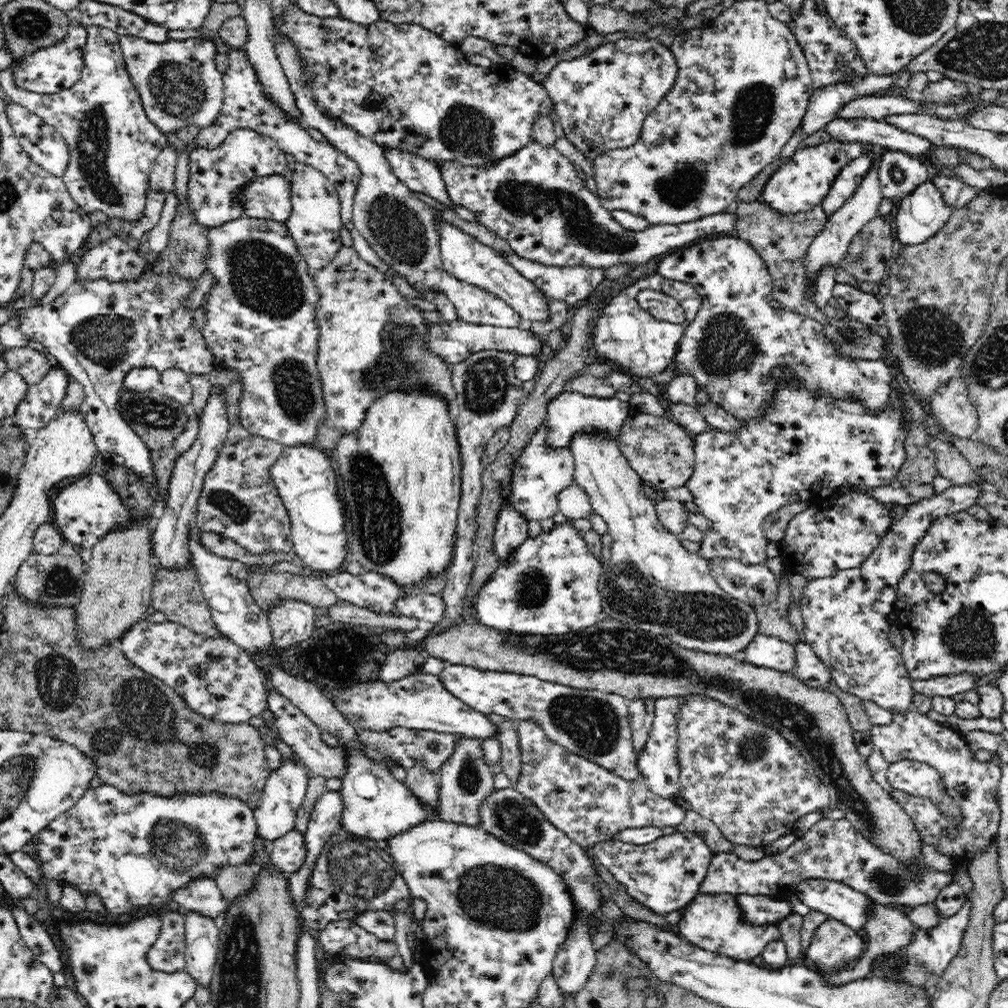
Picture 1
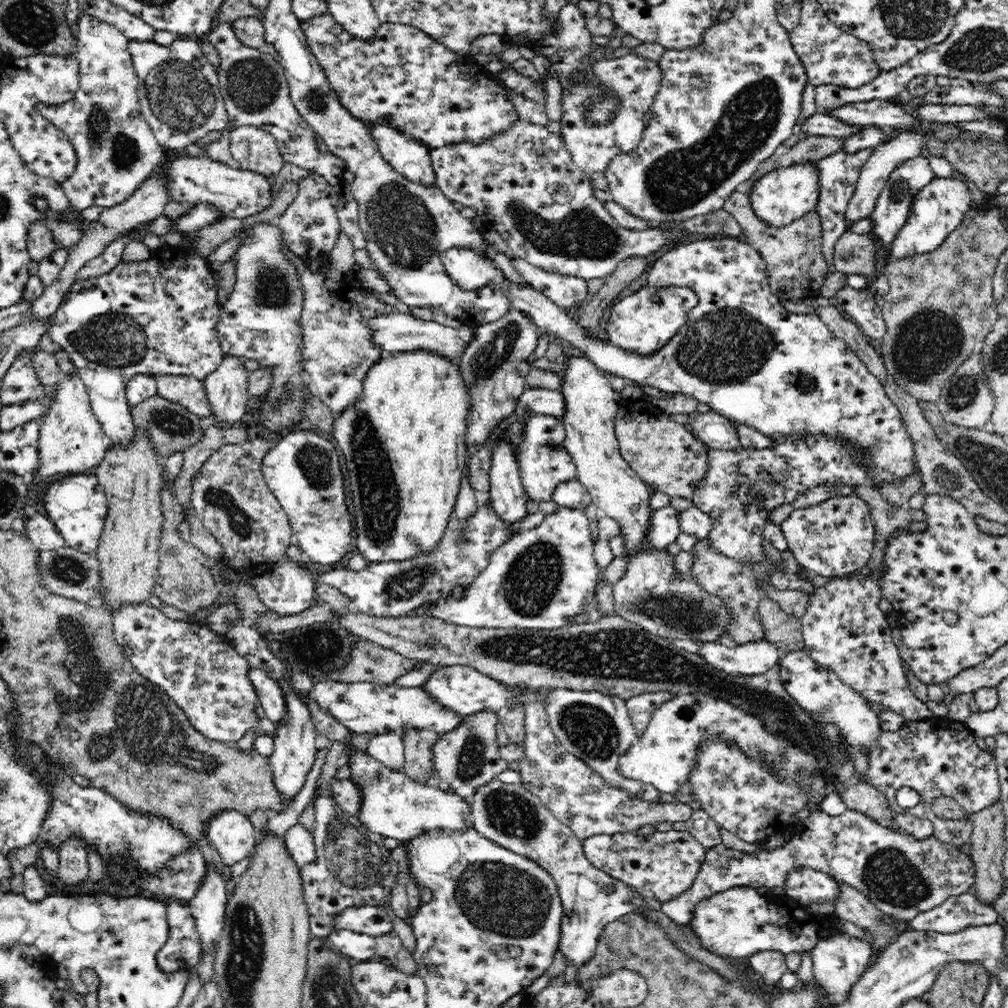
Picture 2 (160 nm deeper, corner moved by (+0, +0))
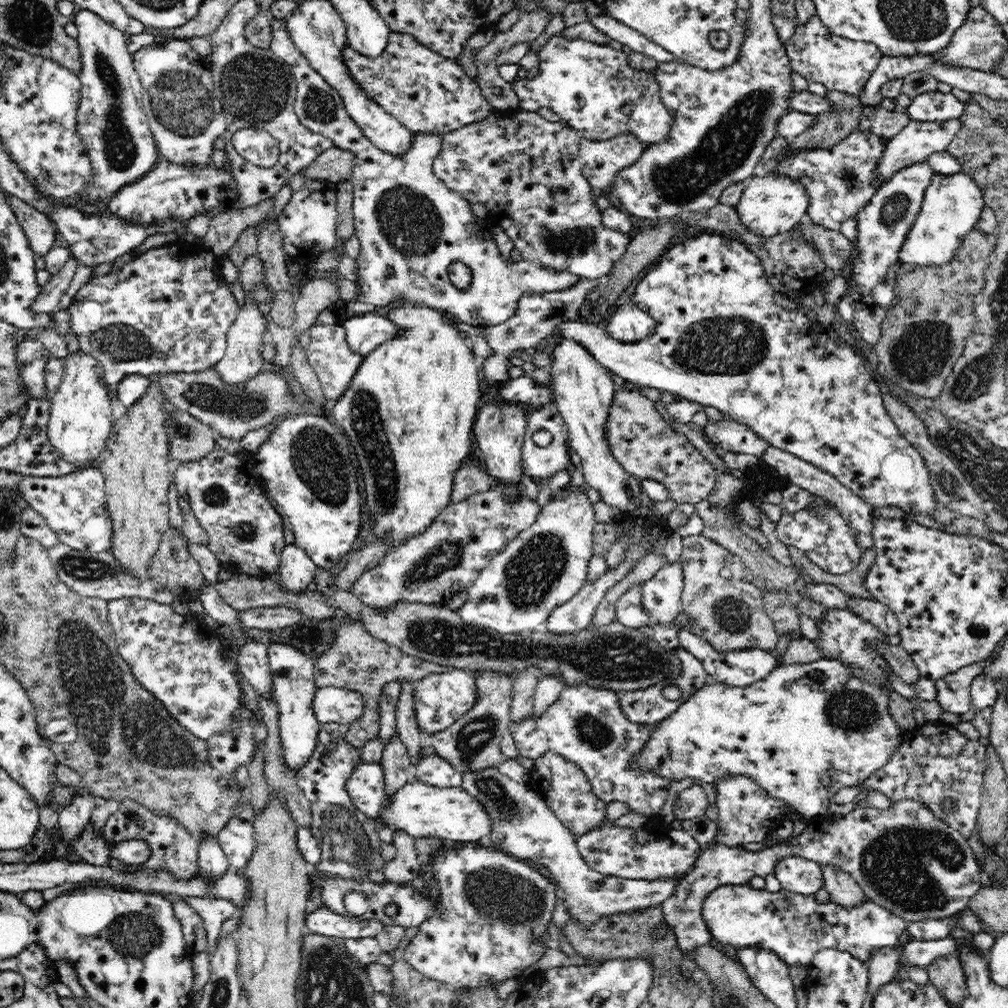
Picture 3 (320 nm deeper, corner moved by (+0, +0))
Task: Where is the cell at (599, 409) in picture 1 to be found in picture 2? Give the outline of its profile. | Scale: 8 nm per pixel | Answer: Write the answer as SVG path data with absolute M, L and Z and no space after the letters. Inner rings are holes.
M530 387L525 388L523 395L520 396L519 408L533 411L534 414L556 416L562 421L566 414L566 401L560 389L536 388L533 390Z

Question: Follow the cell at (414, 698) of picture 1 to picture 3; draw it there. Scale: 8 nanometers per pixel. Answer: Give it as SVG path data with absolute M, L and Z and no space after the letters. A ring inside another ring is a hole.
M335 685L317 689L313 696L312 708L320 725L328 723L350 725L360 719L366 711L362 692L336 688Z

